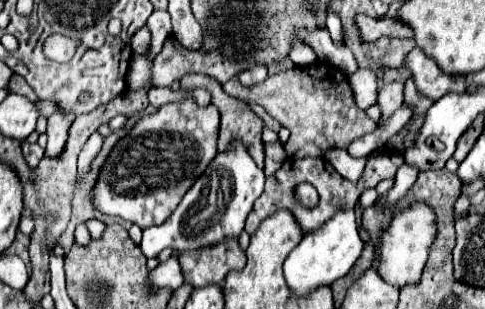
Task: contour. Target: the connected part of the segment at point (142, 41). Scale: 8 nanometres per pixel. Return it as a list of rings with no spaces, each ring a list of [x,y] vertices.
[[[147,27],[139,29],[133,39],[131,39],[131,48],[134,53],[137,54],[146,54],[149,47],[151,47],[151,37],[147,35]]]

